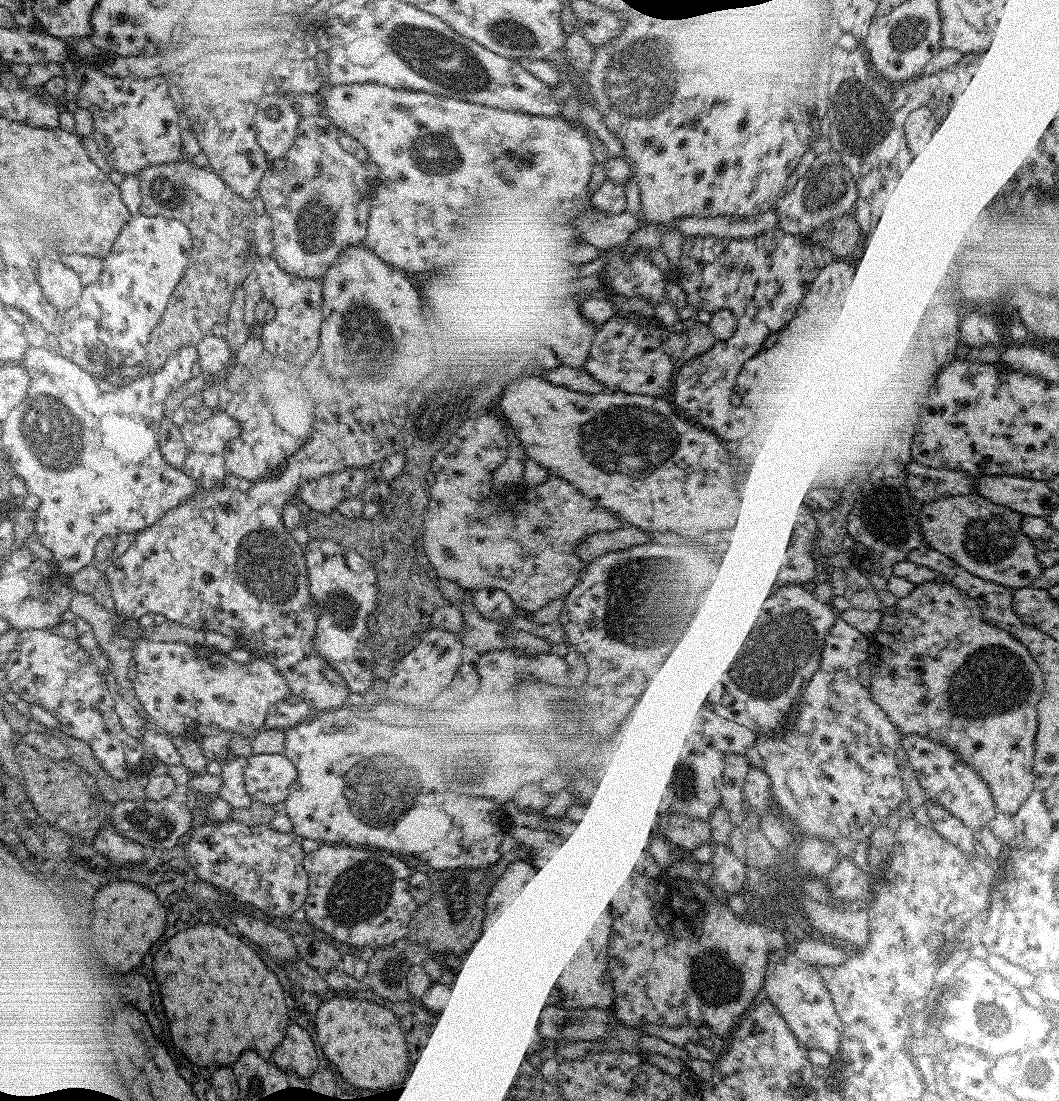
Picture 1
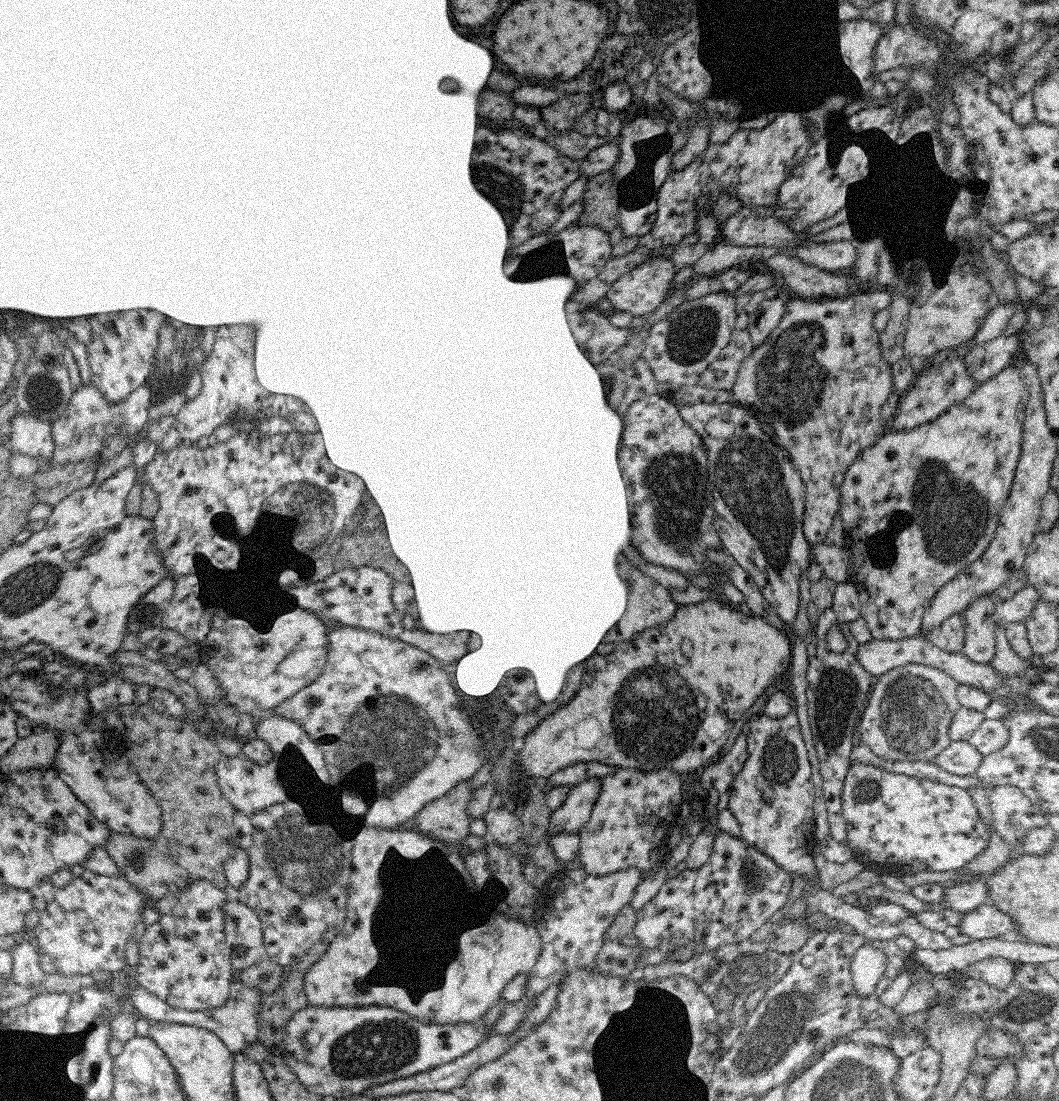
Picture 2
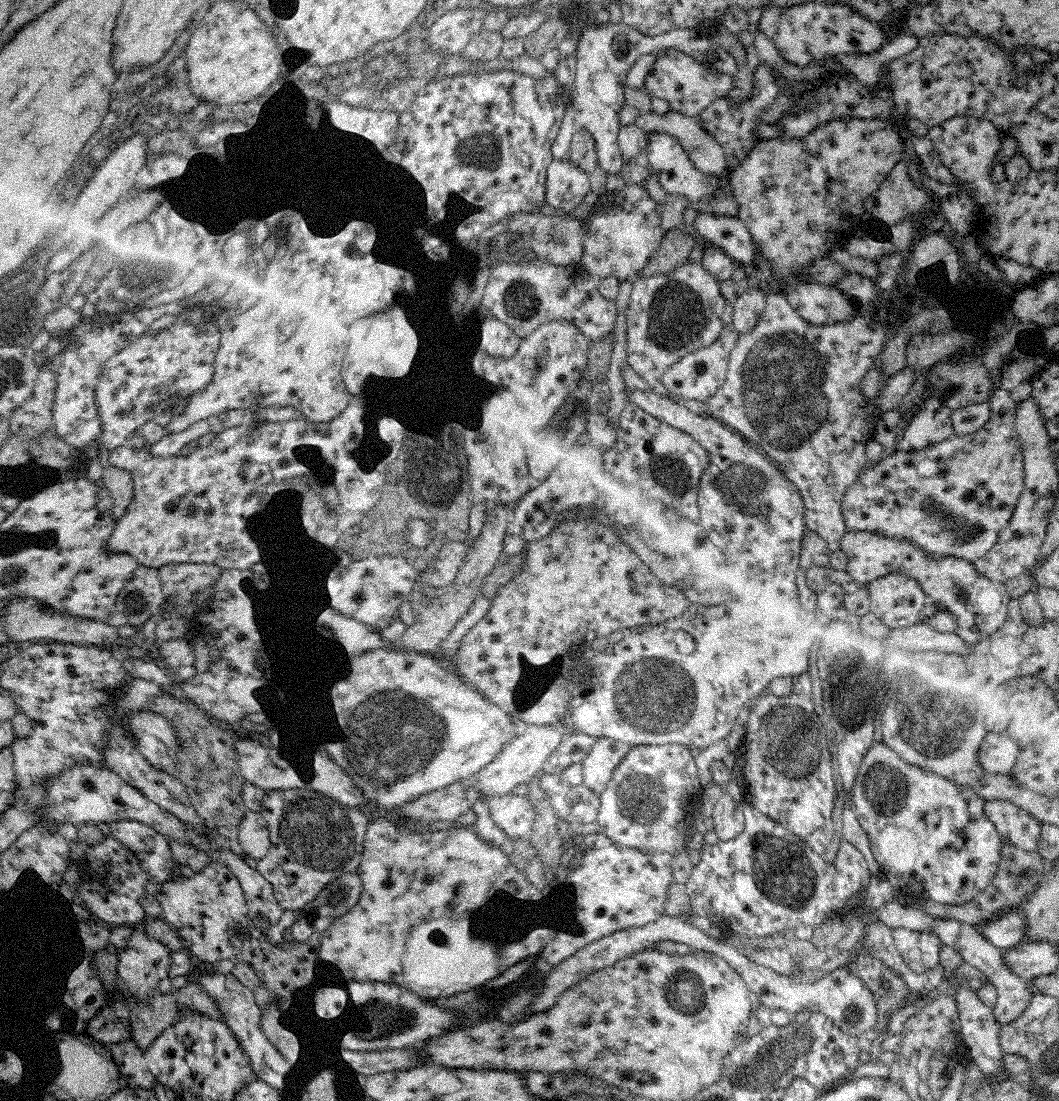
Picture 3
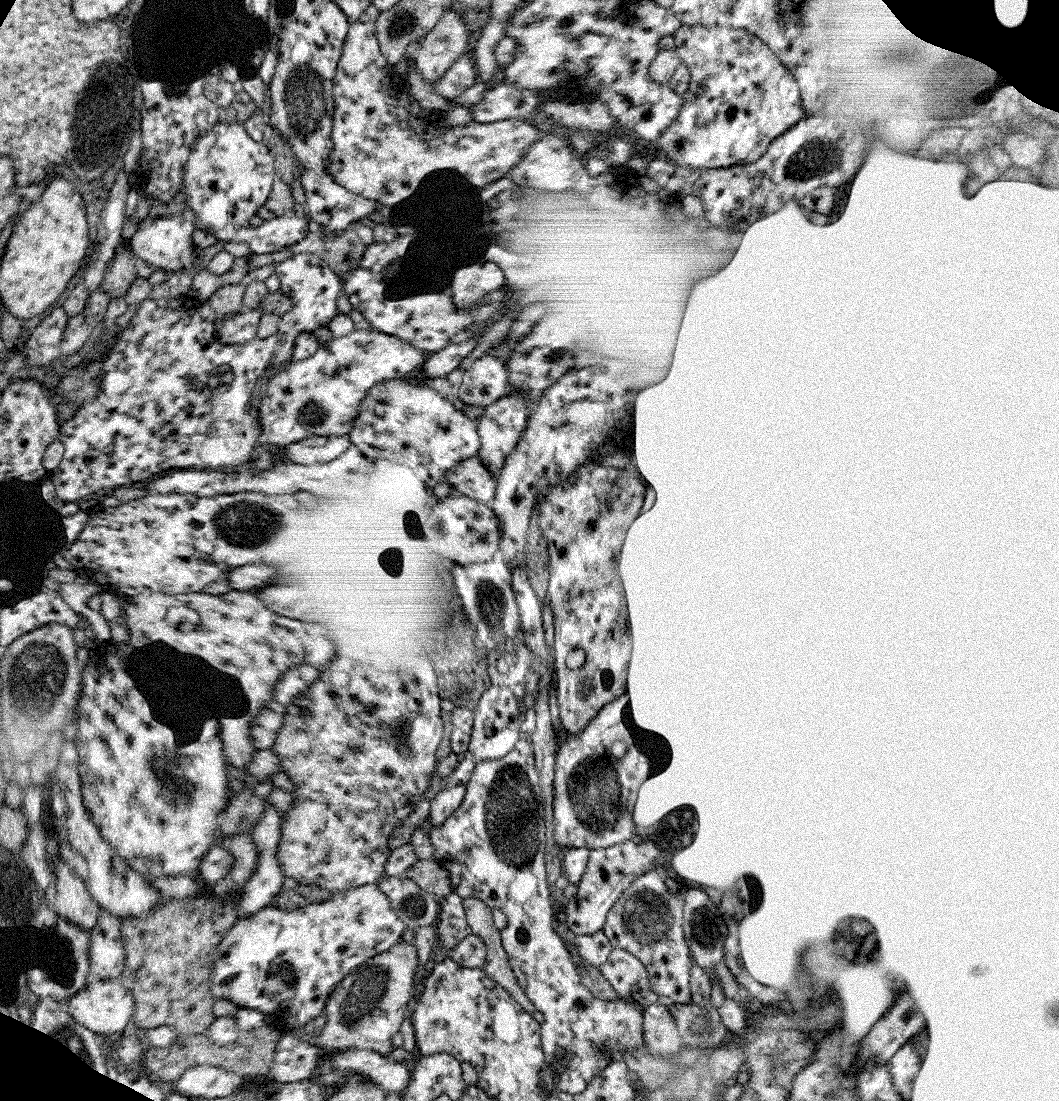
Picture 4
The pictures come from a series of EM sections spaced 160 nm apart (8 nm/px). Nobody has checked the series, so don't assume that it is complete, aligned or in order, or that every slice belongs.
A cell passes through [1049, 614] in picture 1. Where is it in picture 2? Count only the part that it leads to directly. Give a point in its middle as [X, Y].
[951, 636]

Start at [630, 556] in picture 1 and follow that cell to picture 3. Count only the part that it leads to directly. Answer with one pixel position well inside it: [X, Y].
[658, 461]

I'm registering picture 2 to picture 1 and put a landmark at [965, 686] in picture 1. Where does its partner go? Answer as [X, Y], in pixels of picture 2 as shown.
[929, 513]

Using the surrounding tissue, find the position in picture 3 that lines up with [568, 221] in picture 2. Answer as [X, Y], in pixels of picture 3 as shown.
[551, 169]

